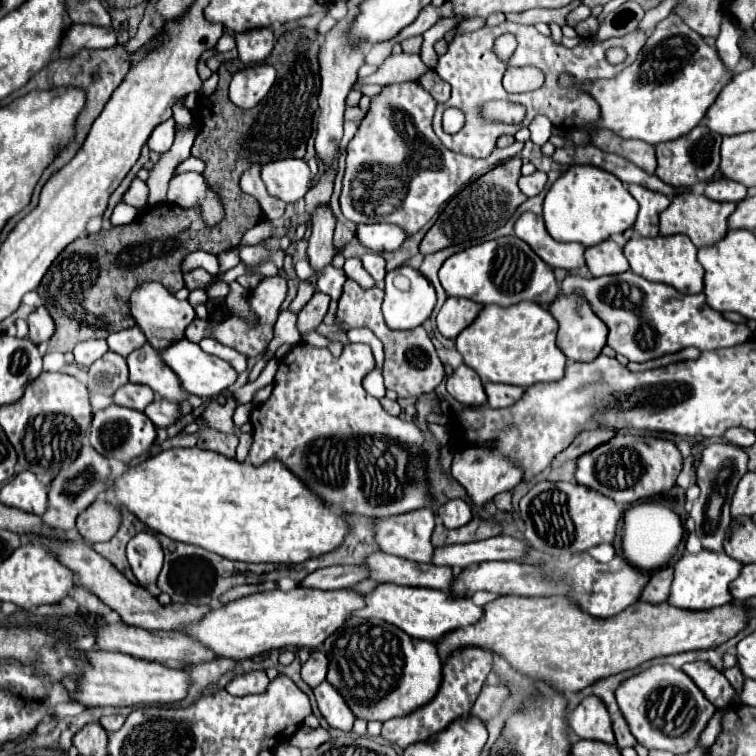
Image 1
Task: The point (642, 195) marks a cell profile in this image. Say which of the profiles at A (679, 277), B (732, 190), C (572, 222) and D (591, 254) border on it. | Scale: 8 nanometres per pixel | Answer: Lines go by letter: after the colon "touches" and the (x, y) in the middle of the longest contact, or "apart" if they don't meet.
A: touches (645, 236)
B: apart
C: touches (636, 202)
D: apart

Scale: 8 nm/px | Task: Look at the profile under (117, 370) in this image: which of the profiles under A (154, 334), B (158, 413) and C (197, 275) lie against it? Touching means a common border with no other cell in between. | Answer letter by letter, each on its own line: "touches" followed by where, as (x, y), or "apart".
A: apart
B: apart
C: apart

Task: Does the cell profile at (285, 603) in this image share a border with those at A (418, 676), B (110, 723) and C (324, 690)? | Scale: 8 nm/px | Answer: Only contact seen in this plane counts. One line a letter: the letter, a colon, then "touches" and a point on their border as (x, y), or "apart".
A: touches (335, 630)
B: apart
C: apart

